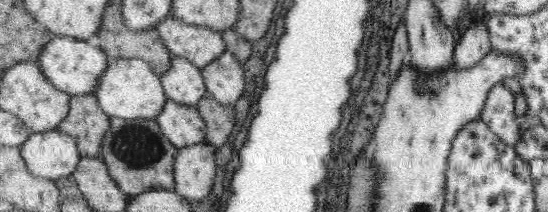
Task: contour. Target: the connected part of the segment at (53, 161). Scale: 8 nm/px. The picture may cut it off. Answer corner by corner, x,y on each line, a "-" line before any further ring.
58,130
31,133
19,148
28,171
45,180
71,177
82,158
73,137

